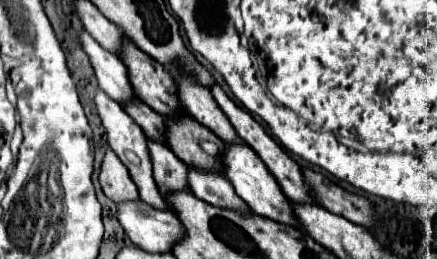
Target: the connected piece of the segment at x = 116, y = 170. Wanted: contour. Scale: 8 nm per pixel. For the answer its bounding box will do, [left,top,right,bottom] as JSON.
[100,148,138,202]

